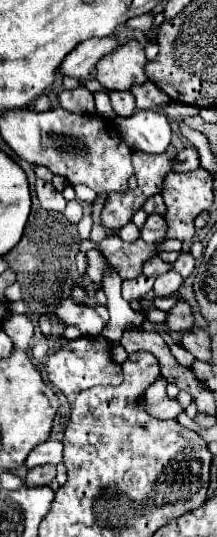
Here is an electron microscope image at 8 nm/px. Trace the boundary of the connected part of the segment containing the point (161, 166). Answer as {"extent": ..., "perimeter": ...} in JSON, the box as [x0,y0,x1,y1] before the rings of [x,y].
{"extent":[132,145,176,209],"perimeter":[[[170,145],[162,155],[146,155],[140,151],[134,151],[132,165],[138,179],[138,187],[134,189],[134,209],[140,209],[146,197],[154,193],[162,193],[164,175],[170,173],[170,163],[176,157],[176,149]]]}

